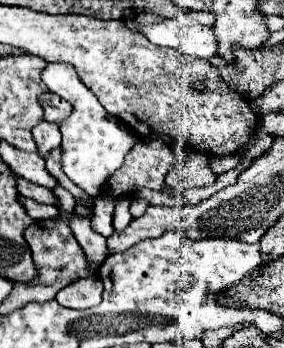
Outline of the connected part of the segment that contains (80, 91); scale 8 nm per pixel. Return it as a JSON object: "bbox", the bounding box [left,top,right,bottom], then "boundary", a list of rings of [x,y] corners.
{"bbox":[43,65,137,196],"boundary":[[[47,65],[43,73],[45,85],[65,101],[69,101],[75,111],[61,125],[63,143],[61,143],[61,169],[76,185],[89,195],[98,196],[104,191],[104,184],[113,174],[113,169],[121,167],[125,153],[137,143],[125,129],[117,123],[107,121],[107,111],[99,105],[97,97],[81,85],[75,69],[71,65]]]}

